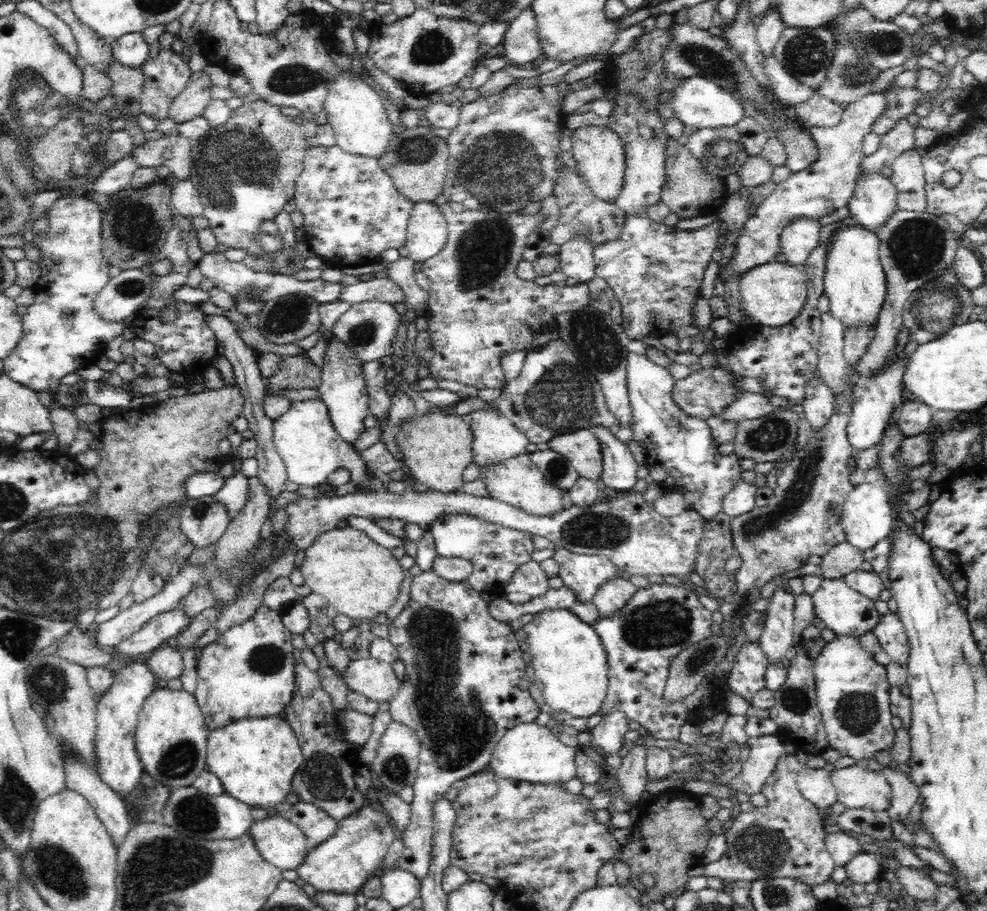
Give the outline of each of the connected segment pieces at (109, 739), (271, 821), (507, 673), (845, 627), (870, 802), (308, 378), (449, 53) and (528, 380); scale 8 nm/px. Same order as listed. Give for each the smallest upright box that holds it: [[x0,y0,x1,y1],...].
[[95,660,156,798],[248,814,309,870],[388,569,543,882],[811,579,881,637],[831,765,891,812],[265,356,321,394],[367,7,483,97],[455,339,621,445]]

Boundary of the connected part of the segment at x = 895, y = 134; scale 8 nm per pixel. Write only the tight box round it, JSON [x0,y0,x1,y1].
[860,117,916,174]

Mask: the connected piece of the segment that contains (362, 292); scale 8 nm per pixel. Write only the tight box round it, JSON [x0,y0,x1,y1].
[336,276,405,305]

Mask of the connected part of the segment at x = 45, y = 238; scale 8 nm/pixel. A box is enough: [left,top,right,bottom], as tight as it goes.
[3,196,124,392]

